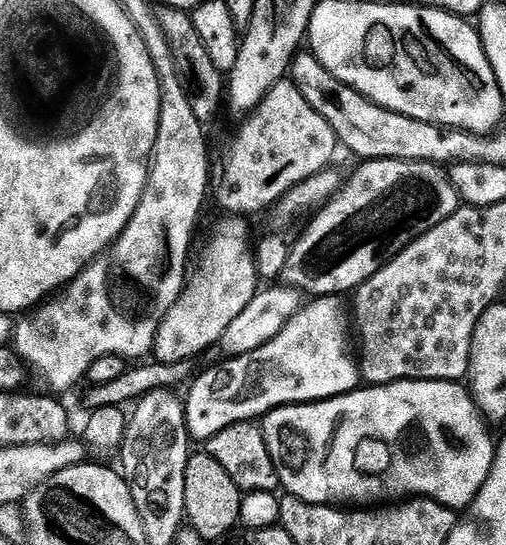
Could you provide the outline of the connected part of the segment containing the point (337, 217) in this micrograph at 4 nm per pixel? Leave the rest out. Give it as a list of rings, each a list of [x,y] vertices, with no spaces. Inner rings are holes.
[[[401,160],[364,161],[351,179],[310,219],[307,231],[291,246],[285,268],[281,271],[284,287],[300,295],[343,296],[346,290],[358,291],[386,262],[391,261],[413,240],[437,228],[441,220],[449,220],[461,205],[448,173],[442,165],[433,162],[402,162]]]

